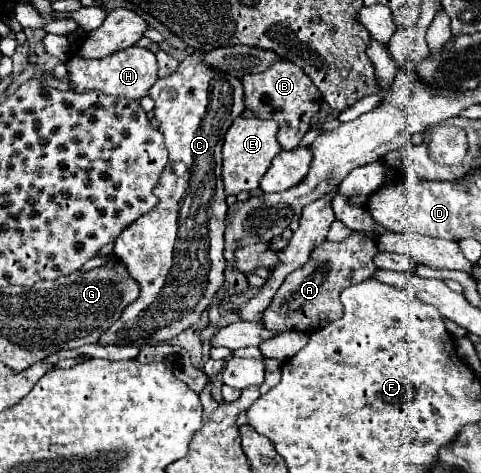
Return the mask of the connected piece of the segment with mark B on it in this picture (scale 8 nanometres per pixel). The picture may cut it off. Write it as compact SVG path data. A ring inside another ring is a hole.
M280 60L280 62L274 62L268 70L260 72L260 74L246 74L242 78L242 86L244 86L246 108L250 112L254 112L256 118L274 120L280 126L278 142L280 142L282 150L298 148L300 140L310 130L312 116L318 112L320 102L322 102L318 88L304 74L304 70L296 64Z

